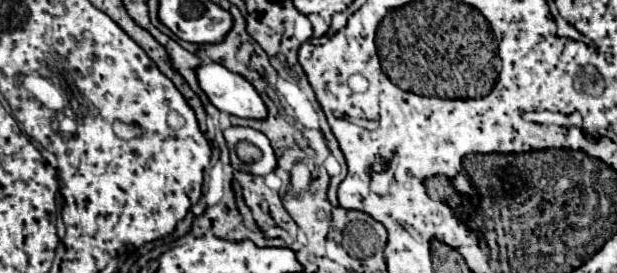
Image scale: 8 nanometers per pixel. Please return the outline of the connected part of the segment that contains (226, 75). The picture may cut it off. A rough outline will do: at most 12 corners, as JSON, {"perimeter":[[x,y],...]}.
{"perimeter":[[223,65],[195,69],[199,87],[219,111],[263,119],[253,85]]}

